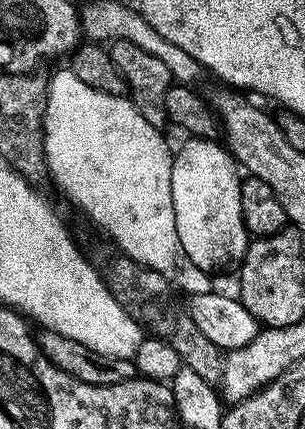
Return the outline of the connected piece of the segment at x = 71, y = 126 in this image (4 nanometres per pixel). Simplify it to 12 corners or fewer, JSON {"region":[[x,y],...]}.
{"region":[[57,71],[48,174],[142,267],[214,290],[181,254],[171,147],[130,98]]}

